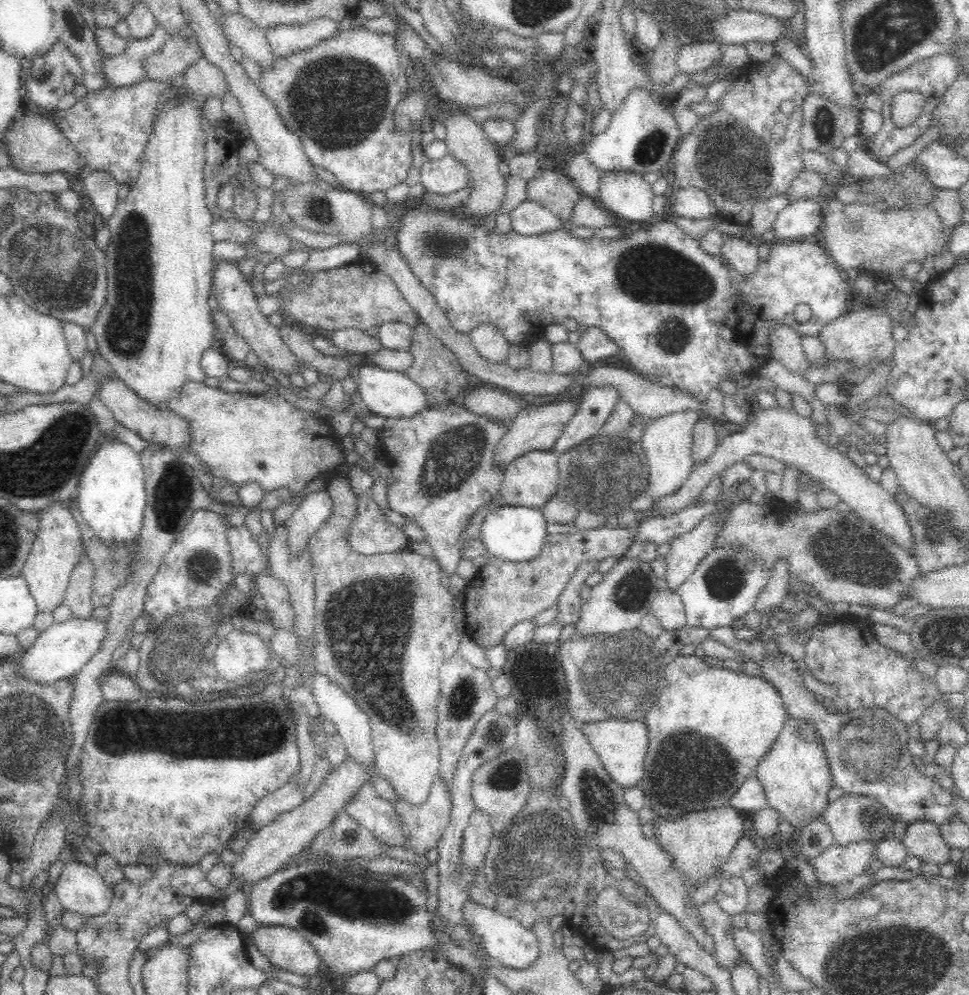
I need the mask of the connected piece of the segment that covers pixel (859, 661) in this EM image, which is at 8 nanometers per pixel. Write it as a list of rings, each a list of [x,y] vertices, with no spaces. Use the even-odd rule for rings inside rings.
[[[849,612],[840,616],[826,616],[814,626],[789,633],[791,638],[804,634],[808,636],[803,658],[807,671],[820,684],[836,686],[838,692],[830,705],[833,712],[846,714],[860,709],[882,709],[906,728],[914,726],[926,709],[936,705],[944,709],[945,720],[953,714],[950,713],[948,695],[938,689],[932,678],[924,676],[918,667],[908,661],[910,656],[880,644],[872,625],[864,624],[862,616]],[[825,622],[828,623],[822,625]]]

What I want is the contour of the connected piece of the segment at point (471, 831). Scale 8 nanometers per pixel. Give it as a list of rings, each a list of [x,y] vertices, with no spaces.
[[[475,807],[463,835],[464,862],[473,866],[474,869],[478,869],[487,856],[494,836],[489,812],[483,808]]]

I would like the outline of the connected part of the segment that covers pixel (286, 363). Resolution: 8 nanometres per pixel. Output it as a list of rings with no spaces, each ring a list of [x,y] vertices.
[[[220,261],[214,266],[212,293],[218,302],[218,308],[224,311],[236,333],[243,336],[259,358],[260,364],[266,366],[274,372],[281,372],[283,375],[290,376],[300,372],[301,363],[296,355],[289,349],[284,342],[283,335],[279,327],[270,325],[266,317],[258,310],[258,297],[254,293],[252,285],[245,279],[241,271],[229,261]]]

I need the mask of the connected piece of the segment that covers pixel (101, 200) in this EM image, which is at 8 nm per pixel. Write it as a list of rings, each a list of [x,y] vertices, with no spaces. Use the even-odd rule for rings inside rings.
[[[94,171],[83,178],[84,194],[90,198],[92,207],[96,212],[100,213],[102,218],[108,220],[116,206],[120,204],[118,200],[119,184],[114,181],[112,175],[104,173],[104,171]]]

